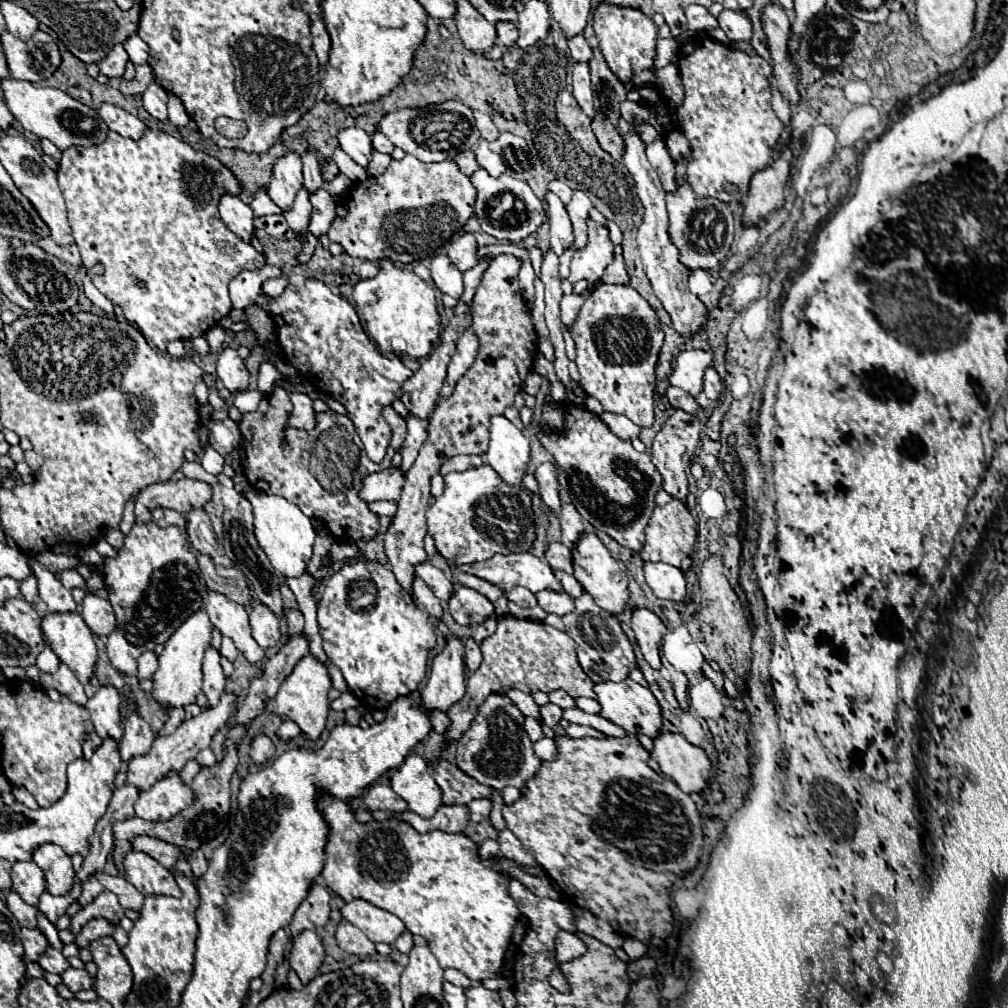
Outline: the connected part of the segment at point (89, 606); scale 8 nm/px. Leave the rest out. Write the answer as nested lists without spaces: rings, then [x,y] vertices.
[[[86,595],[82,601],[82,611],[80,611],[84,623],[96,633],[98,637],[110,635],[116,627],[116,617],[114,609],[108,603],[108,599],[102,599],[98,595]]]

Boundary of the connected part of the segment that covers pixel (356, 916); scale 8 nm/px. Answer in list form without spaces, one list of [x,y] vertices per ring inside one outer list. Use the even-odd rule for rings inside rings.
[[[356,899],[342,907],[342,917],[356,925],[374,943],[392,945],[398,935],[406,931],[406,925],[396,915],[370,905],[368,901]]]

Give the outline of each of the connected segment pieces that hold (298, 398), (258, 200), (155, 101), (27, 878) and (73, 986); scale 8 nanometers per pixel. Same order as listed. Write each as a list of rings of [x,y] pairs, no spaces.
[[[292,393],[290,401],[294,405],[294,409],[290,413],[290,425],[298,427],[298,429],[312,431],[316,425],[316,411],[314,411],[312,399],[304,393]]]
[[[260,189],[256,195],[254,195],[254,201],[252,201],[252,211],[256,217],[262,217],[262,215],[274,215],[274,213],[280,213],[280,207],[268,197],[266,189]]]
[[[158,83],[148,85],[148,89],[142,93],[142,105],[144,105],[144,109],[152,117],[156,117],[160,121],[168,121],[166,103],[168,103],[168,93]]]
[[[34,861],[14,863],[12,865],[12,883],[14,883],[12,889],[30,905],[38,905],[40,895],[46,891],[44,873]]]
[[[72,967],[62,973],[62,981],[72,993],[76,993],[80,989],[90,989],[94,983],[94,979],[88,975],[86,969],[72,969]]]

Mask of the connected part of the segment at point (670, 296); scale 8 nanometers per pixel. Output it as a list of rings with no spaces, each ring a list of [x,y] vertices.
[[[624,135],[624,141],[626,141],[624,165],[634,179],[638,197],[640,197],[642,207],[644,207],[644,217],[638,225],[636,243],[638,243],[638,251],[640,251],[642,263],[644,263],[646,277],[652,283],[654,295],[660,299],[660,303],[668,311],[676,333],[682,335],[682,337],[692,337],[692,335],[700,333],[702,327],[706,325],[708,309],[698,297],[692,297],[690,291],[688,291],[688,269],[680,263],[680,259],[678,259],[680,251],[674,247],[674,243],[668,235],[668,211],[666,211],[666,203],[664,203],[666,191],[662,189],[662,185],[658,181],[658,175],[654,175],[654,169],[646,161],[646,155],[644,155],[646,143],[638,135]]]

